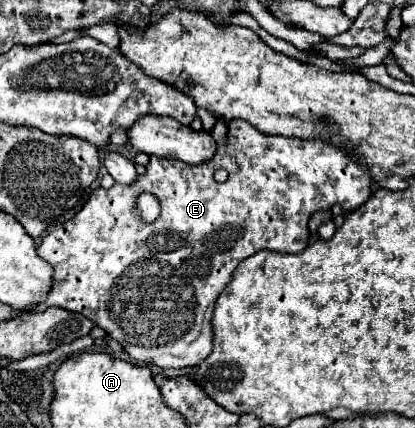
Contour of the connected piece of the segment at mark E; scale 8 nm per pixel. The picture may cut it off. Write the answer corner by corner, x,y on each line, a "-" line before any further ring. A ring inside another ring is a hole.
231,120
229,122
229,132
227,132
227,138
225,142
217,144
217,152
211,160
207,162
201,162
201,164
195,164
195,166
189,166
189,164
183,164
179,160
167,160
167,158
157,158
157,156
151,156
149,164
147,164
147,172
145,174
139,174
137,180
131,184
131,186
123,186
123,184
113,184
111,188
97,188
89,200
85,202
85,206
81,208
79,214
75,214
71,220
67,220
65,224
57,226
55,230
51,230
49,234
43,236
43,242
41,246
37,248
37,254
47,260
51,266
53,266
53,278
55,278
55,286
51,288
49,296
45,298
43,304
35,306
33,310
35,312
43,312
47,310
49,306
59,306
59,308
67,308
71,312
79,312
83,316
87,316
95,326
103,328
111,338
115,338
123,348
125,352
131,354
131,358
135,362
141,362
145,366
159,366
159,368
187,368
187,366
197,366
203,358
207,358
207,354
211,352
211,340
213,340
213,334
211,334
211,314
213,314
213,306
215,306
215,300
217,296
221,294
221,290
231,282
233,278
233,272
237,270
239,262
243,262
245,258
253,256
255,252
259,250
277,250
277,252
303,252
309,244
309,230
307,230
307,222
311,218
313,212
317,210
327,210
331,208
333,204
341,204
347,212
355,210
357,206
361,206
367,198
371,196
371,174
367,174
367,166
361,162
359,156
355,154
349,154
345,152
343,148
339,148
337,144
331,144
331,140
327,138
311,138
311,140
301,140
301,138
283,138
283,136
269,136
269,134
261,134
259,130
255,130
251,124
243,122
243,120
-
215,170
227,170
229,172
229,178
225,182
215,182
213,180
213,172
-
137,192
151,192
159,198
161,202
161,216
157,218
157,222
153,224
143,224
135,214
133,214
133,202
135,202
135,194
-
225,232
237,232
237,234
231,234
227,236
227,240
217,240
221,234
-
169,240
175,240
171,244
167,244
167,248
163,248
165,242
-
185,270
185,274
181,276
179,272

